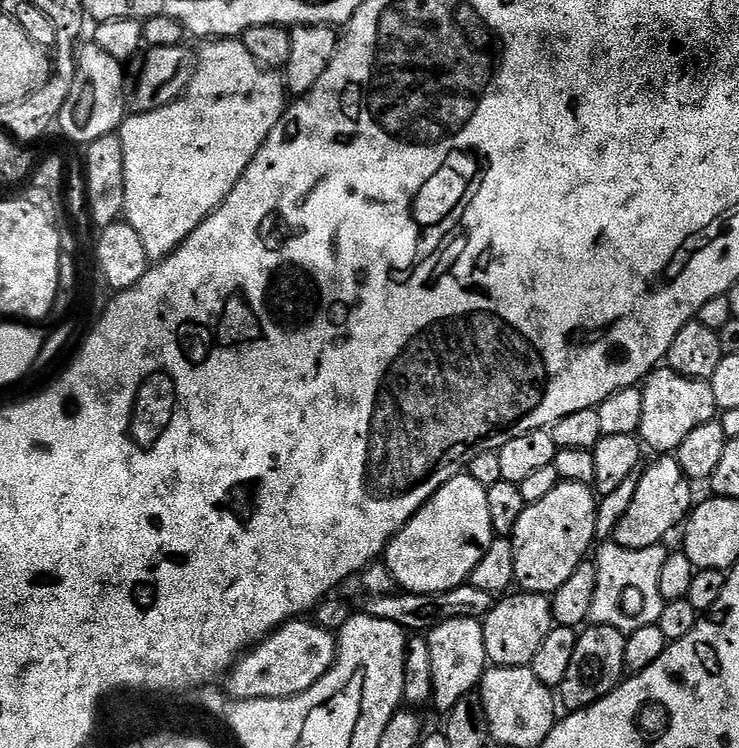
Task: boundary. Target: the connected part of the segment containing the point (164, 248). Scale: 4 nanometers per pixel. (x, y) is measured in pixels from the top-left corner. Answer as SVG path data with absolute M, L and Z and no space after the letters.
M239 39L209 40L203 47L200 56L198 52L195 57L192 80L182 96L161 108L129 115L118 129L118 135L122 142L122 162L124 163L124 211L122 216L134 230L134 234L138 234L138 238L142 238L142 246L146 246L146 254L149 261L152 262L165 260L222 203L226 194L230 194L230 190L234 190L238 178L242 178L246 166L250 166L250 162L254 162L254 154L258 154L258 150L262 150L270 130L274 130L274 126L280 120L286 107L283 75L279 71L263 68L261 64L254 62L250 50L246 50L246 46Z

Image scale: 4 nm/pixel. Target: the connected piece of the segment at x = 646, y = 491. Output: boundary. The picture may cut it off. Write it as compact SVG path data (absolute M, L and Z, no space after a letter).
M660 458L657 464L640 472L638 490L634 490L634 502L630 502L630 510L618 522L614 533L615 543L626 548L654 547L672 531L681 527L686 513L689 511L688 496L684 491L690 487L689 481L680 471L680 464L674 458Z

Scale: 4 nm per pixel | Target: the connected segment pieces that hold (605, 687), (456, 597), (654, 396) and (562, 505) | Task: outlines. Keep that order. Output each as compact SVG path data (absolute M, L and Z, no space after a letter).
M588 626L577 635L574 654L558 689L558 704L565 713L588 708L594 702L606 698L625 679L624 642L625 633L610 626Z
M471 582L459 584L445 592L397 591L391 596L374 596L365 599L363 611L374 618L394 622L408 634L427 634L440 623L457 621L483 621L492 609L494 596L489 589L476 588Z
M666 366L657 367L648 373L640 388L642 394L642 418L639 439L645 449L653 448L656 454L675 453L676 447L698 426L713 423L718 409L714 402L712 385L706 380L691 380L671 372Z
M557 484L542 502L525 507L518 526L514 526L512 549L514 550L513 581L523 591L556 592L574 574L578 565L585 563L588 547L596 536L596 505L594 492L586 484Z

